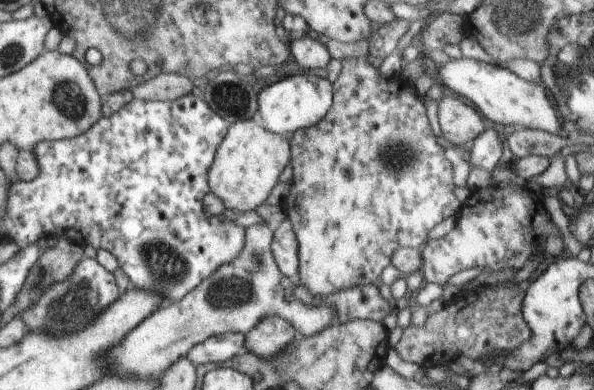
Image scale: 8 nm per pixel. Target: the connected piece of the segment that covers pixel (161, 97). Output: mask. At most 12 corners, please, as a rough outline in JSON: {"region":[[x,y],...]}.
{"region":[[157,72],[132,90],[134,98],[173,101],[191,94],[194,82]]}

